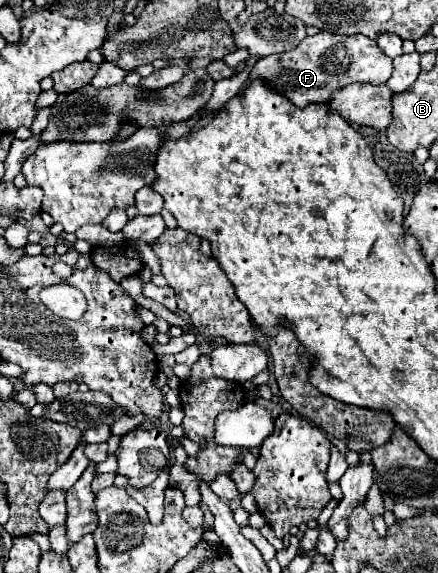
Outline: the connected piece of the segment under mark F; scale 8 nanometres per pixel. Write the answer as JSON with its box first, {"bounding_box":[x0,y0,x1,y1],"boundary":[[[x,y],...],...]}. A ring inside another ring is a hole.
{"bounding_box":[239,31,393,107],"boundary":[[[319,31],[313,37],[305,37],[295,49],[287,53],[277,53],[259,59],[249,73],[249,81],[243,83],[239,95],[245,93],[251,81],[261,79],[273,91],[287,97],[297,107],[307,107],[311,103],[327,103],[331,93],[349,83],[371,83],[383,85],[393,73],[393,61],[379,49],[377,41],[371,41],[363,35],[343,37],[327,31]]]}

